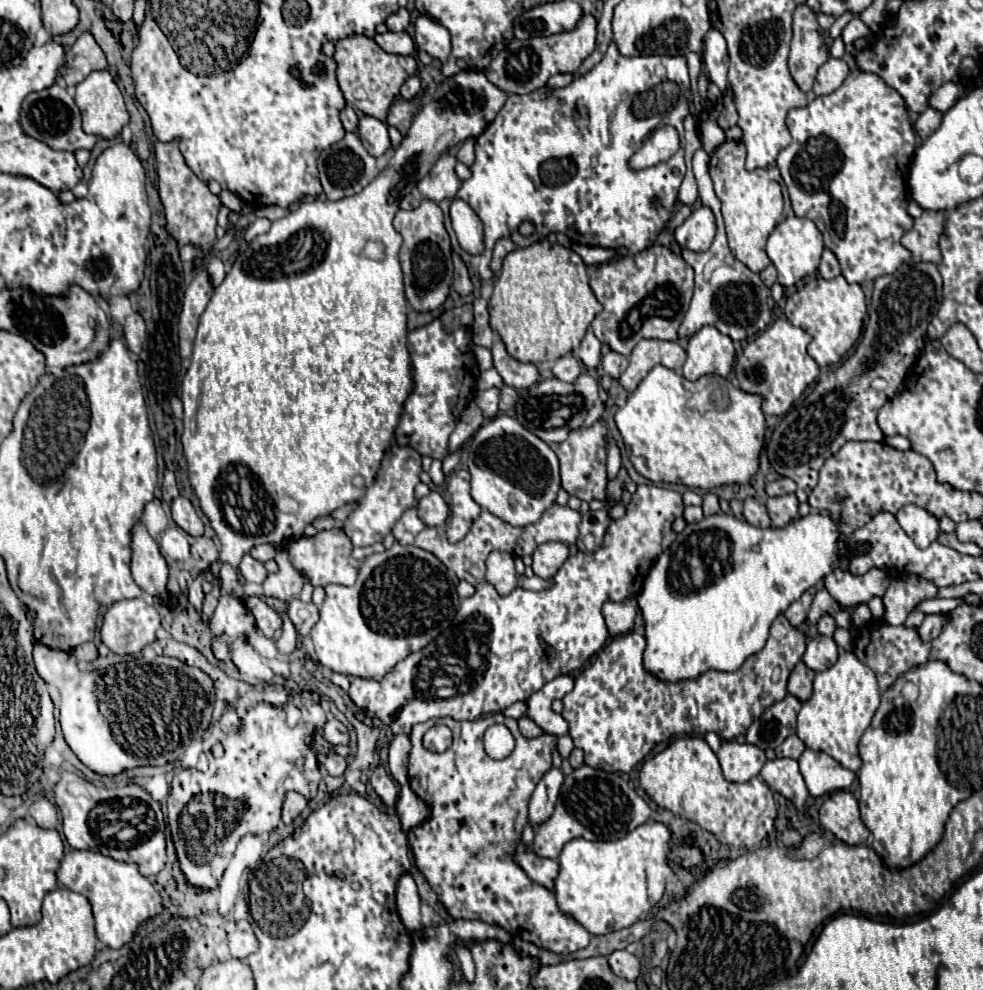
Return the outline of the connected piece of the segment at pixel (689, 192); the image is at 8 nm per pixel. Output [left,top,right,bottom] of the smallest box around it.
[676,166,698,206]

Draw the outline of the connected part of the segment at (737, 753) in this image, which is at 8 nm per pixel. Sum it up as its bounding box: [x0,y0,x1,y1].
[716,740,766,782]

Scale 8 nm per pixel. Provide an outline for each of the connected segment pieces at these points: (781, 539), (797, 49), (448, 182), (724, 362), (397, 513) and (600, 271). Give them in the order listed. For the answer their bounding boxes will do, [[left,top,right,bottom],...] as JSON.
[[636,512,848,682],[788,4,830,92],[418,154,460,202],[682,326,734,380],[342,446,420,546],[588,244,694,356]]

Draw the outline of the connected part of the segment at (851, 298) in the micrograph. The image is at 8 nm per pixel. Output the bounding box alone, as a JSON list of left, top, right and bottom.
[784,276,866,368]

